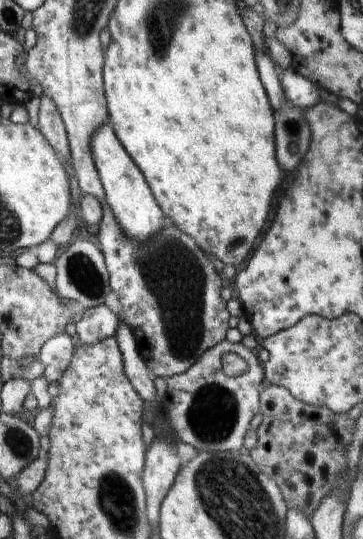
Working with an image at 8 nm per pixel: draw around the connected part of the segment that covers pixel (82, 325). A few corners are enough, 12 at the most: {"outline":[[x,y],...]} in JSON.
{"outline":[[105,303],[75,324],[86,346],[116,335],[122,321]]}

